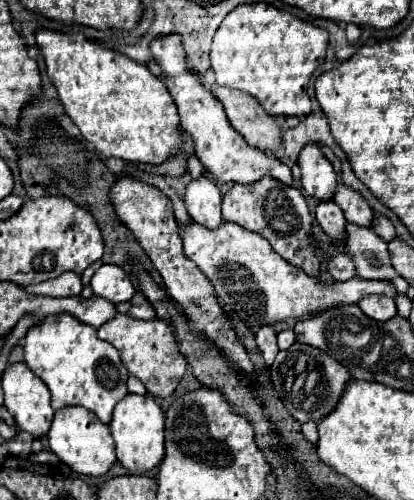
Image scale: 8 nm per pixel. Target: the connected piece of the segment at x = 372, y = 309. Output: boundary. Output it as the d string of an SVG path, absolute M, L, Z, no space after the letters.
M372 294L372 296L364 296L360 302L358 302L360 310L370 316L372 320L380 320L380 322L386 322L390 318L396 316L396 304L392 298L388 296L378 296L378 294Z

